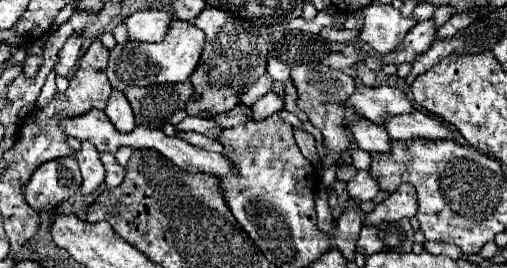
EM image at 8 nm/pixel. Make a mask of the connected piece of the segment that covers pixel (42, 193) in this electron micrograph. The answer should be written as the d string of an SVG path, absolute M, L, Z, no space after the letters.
M60 157L48 163L42 163L32 179L24 185L26 203L40 211L48 207L58 207L64 199L74 195L80 189L82 177L74 157Z

